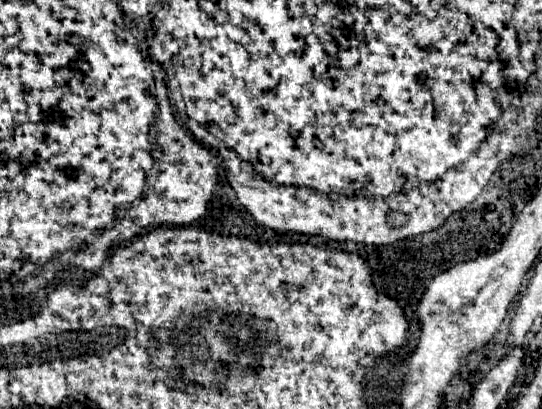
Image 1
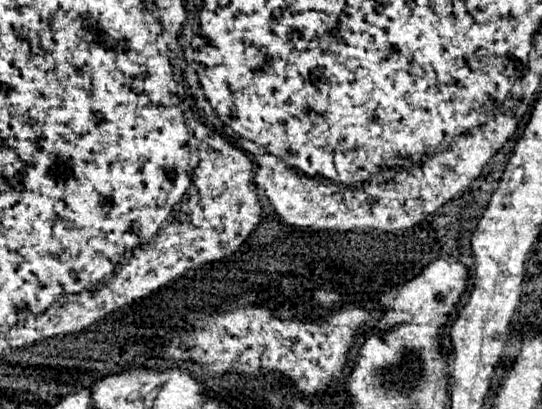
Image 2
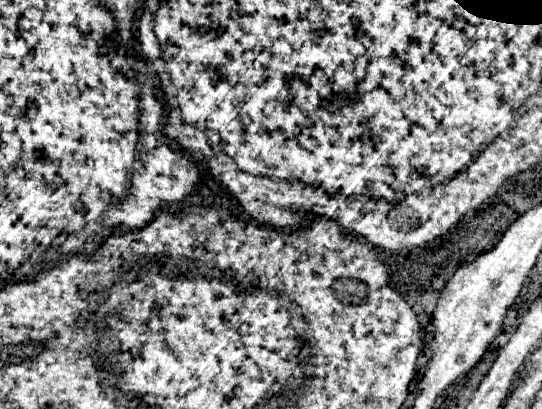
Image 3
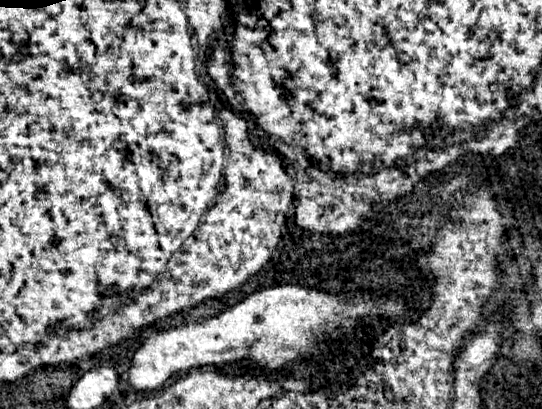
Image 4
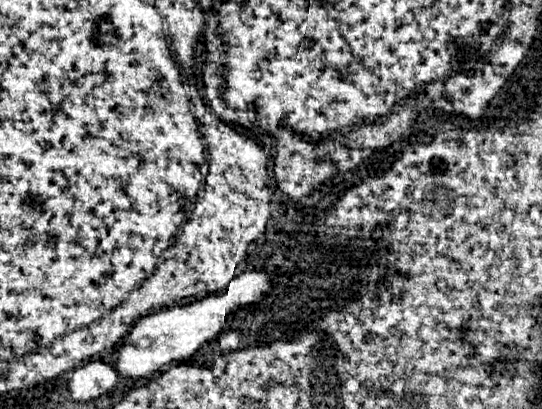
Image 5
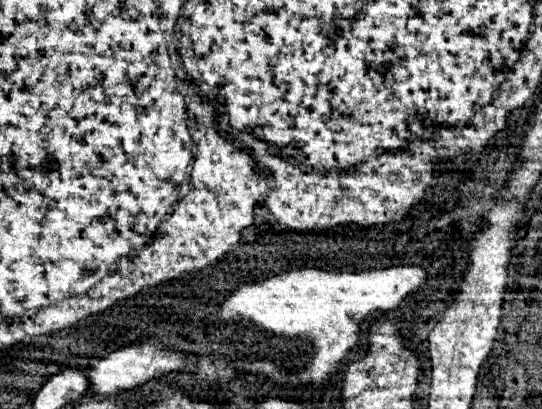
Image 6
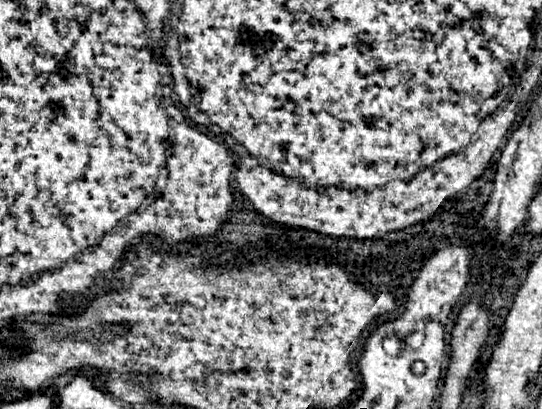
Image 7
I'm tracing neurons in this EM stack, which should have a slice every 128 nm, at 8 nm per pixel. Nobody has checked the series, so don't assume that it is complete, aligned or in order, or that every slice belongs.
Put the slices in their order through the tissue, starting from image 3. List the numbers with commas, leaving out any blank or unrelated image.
3, 1, 7, 2, 6, 4, 5

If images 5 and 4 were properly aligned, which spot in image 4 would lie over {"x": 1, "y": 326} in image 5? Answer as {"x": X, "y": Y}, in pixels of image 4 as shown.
{"x": 18, "y": 319}

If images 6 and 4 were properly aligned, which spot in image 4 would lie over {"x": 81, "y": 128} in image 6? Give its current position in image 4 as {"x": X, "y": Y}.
{"x": 104, "y": 142}

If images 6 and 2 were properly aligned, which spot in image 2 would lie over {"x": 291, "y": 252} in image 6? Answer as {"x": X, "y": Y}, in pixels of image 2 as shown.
{"x": 305, "y": 251}

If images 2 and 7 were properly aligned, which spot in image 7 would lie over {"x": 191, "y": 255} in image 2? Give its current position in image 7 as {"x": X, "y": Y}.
{"x": 176, "y": 245}

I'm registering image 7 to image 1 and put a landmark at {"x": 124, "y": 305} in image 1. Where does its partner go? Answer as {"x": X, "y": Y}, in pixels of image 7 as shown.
{"x": 122, "y": 298}

